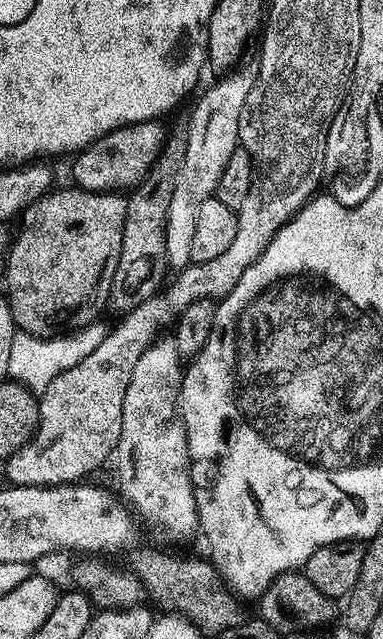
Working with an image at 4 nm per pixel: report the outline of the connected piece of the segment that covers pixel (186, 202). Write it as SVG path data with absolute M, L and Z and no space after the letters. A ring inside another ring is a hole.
M252 69L240 70L218 77L221 79L194 104L189 114L189 130L185 134L187 156L183 156L183 168L179 168L179 180L175 180L175 192L171 192L171 212L167 218L169 262L178 262L181 268L190 265L191 239L199 221L199 208L203 200L216 195L219 176L223 176L223 168L239 144L239 116L255 77Z

